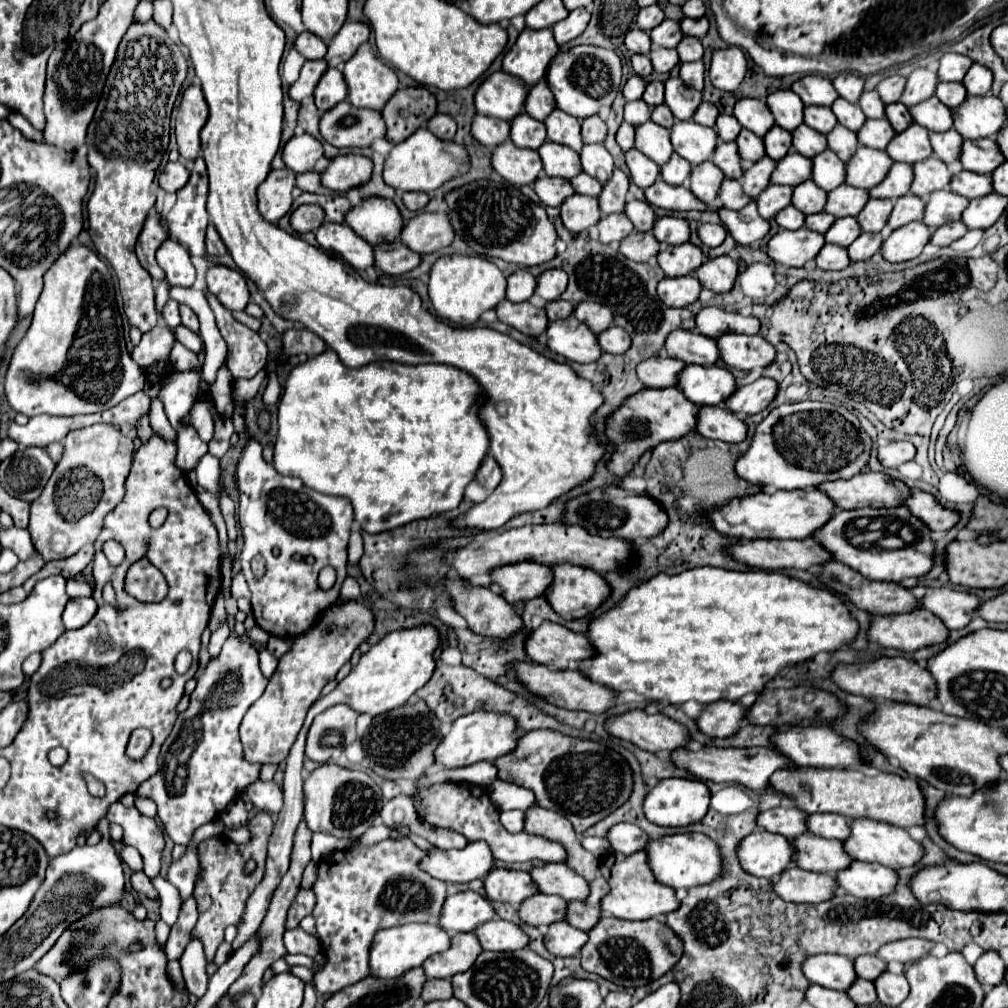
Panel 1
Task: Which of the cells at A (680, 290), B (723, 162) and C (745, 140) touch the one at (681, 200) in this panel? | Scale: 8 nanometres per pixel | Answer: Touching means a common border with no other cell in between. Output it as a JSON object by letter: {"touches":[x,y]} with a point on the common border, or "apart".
{"A":"apart","B":"apart","C":"apart"}

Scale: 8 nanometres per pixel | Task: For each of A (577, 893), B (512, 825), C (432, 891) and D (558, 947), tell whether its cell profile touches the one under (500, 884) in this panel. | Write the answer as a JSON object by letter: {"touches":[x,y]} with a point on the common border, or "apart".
{"A":{"touches":[533,882]},"B":"apart","C":"apart","D":"apart"}

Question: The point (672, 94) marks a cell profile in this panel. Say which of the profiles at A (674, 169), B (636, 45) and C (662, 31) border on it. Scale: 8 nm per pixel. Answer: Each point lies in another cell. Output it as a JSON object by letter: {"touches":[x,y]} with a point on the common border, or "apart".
{"A":"apart","B":"apart","C":"apart"}

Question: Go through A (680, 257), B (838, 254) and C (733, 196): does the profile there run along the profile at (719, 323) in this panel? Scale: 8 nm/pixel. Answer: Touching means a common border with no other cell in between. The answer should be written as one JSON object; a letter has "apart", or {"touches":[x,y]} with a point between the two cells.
{"A":"apart","B":"apart","C":"apart"}

